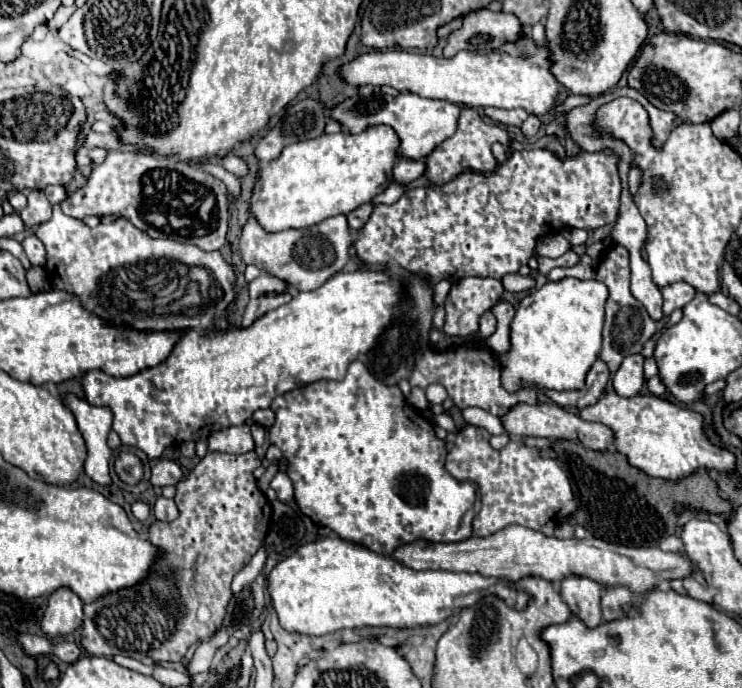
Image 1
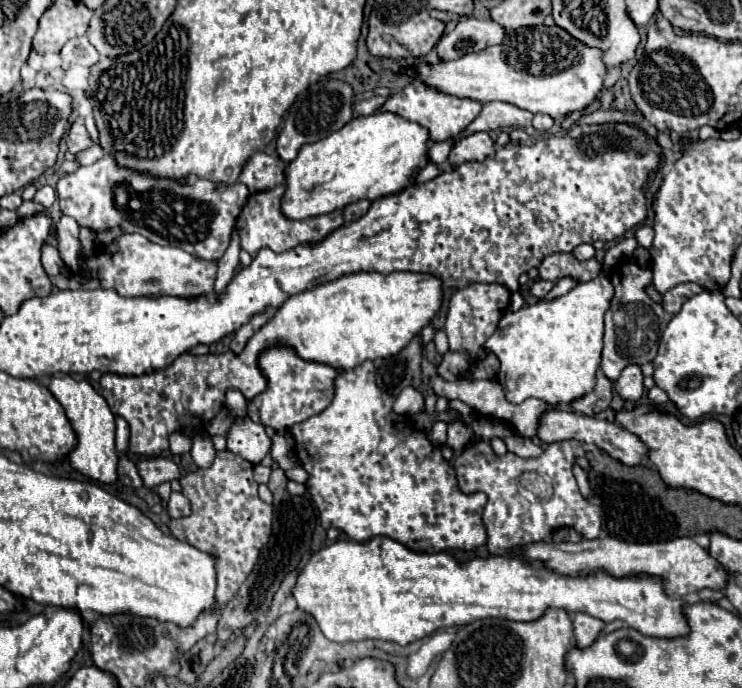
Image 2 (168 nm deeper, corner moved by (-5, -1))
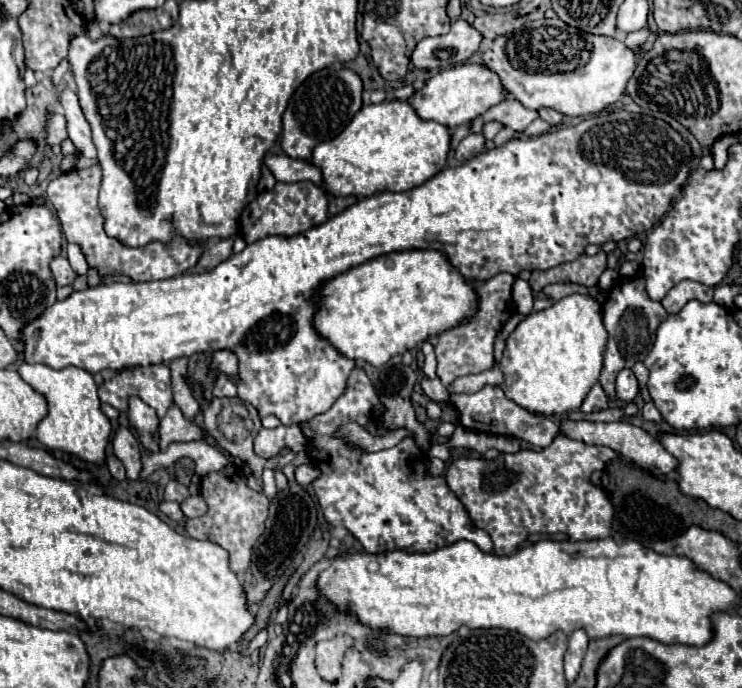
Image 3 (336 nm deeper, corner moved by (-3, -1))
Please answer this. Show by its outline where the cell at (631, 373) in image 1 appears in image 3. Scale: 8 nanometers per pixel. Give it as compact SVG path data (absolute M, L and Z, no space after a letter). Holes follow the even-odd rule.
M624 368L616 378L616 396L624 402L632 402L638 396L638 382L632 370Z

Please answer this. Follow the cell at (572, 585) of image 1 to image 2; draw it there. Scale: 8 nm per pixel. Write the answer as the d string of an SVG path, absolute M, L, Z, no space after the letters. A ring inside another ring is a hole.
M576 612L572 616L572 620L574 620L574 644L578 648L590 646L598 638L598 634L602 632L602 628L604 628L602 620L592 618L592 616L584 614L584 612Z

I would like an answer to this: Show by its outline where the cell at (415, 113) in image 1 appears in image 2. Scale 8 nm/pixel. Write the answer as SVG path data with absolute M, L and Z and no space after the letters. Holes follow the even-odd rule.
M414 82L414 84L408 84L404 90L392 94L376 112L392 112L410 122L418 122L422 128L428 130L432 142L446 142L446 140L456 138L460 132L464 132L466 126L478 116L480 108L482 108L480 102L446 96L446 94L440 94L420 82Z

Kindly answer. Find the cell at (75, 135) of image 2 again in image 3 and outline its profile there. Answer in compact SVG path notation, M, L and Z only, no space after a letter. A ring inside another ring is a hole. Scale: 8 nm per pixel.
M48 114L46 116L46 142L52 146L52 144L60 144L64 138L68 138L64 116L62 114Z

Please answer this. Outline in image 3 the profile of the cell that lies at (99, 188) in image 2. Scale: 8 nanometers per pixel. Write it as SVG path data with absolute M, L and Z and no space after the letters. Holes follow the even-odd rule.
M92 166L86 170L70 170L54 178L48 186L48 200L56 206L62 232L68 242L74 242L82 248L82 254L90 268L96 268L100 278L106 276L128 276L132 282L144 280L162 280L178 276L190 270L198 256L206 250L200 244L186 244L180 236L166 244L148 244L146 248L122 248L118 240L110 240L104 232L104 220L98 208L98 188L100 188L100 168Z

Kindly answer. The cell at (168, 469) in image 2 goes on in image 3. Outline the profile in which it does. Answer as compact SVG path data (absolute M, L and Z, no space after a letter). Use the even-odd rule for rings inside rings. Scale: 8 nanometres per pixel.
M120 426L116 432L114 432L114 438L112 438L112 448L114 448L114 454L122 460L122 464L126 466L126 476L130 480L136 480L138 474L140 474L140 444L138 440L134 438L134 434Z

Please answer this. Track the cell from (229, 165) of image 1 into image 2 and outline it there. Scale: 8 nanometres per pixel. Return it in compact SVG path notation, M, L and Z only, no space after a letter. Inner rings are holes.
M254 152L246 166L242 168L238 180L248 186L250 194L284 184L286 164L278 156L268 156L264 152Z

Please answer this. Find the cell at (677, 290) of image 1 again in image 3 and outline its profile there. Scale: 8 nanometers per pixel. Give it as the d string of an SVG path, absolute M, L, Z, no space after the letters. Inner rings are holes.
M684 280L680 284L676 284L662 300L662 306L666 308L668 314L680 312L684 308L686 302L690 300L700 300L704 304L712 302L712 294L714 290L710 286L704 286L700 282L692 282L692 280Z

